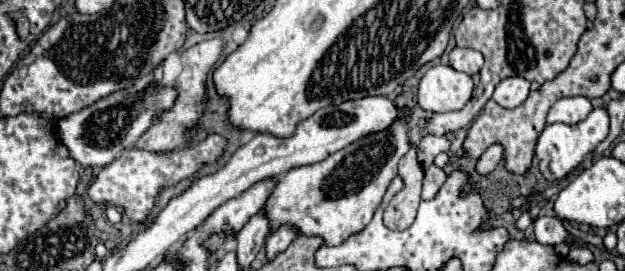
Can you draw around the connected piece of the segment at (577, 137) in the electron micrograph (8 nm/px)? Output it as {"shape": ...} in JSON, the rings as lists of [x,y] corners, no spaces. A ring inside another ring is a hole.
{"shape":[[[595,108],[589,114],[589,118],[577,124],[547,124],[539,136],[537,150],[535,150],[535,156],[539,160],[539,170],[545,176],[545,180],[555,182],[555,180],[565,178],[569,172],[573,172],[585,160],[585,156],[599,142],[605,140],[607,132],[609,132],[609,114],[605,108]]]}

